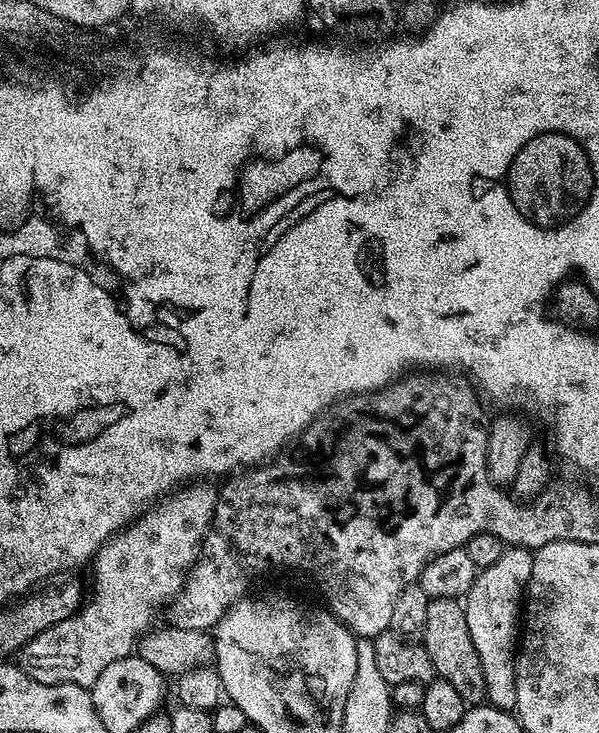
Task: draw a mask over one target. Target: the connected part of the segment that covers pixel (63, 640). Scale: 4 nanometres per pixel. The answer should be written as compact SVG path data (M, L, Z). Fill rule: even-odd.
M189 482L183 486L177 487L167 498L161 498L155 504L144 509L128 527L123 528L121 532L111 536L103 546L96 551L94 559L91 561L92 568L92 597L85 599L81 603L80 609L74 614L70 614L70 618L66 618L62 622L58 622L54 626L50 626L50 630L42 630L42 634L38 634L34 638L30 638L30 642L26 642L26 646L20 649L18 653L18 667L26 674L30 674L30 678L34 678L34 682L42 682L43 684L77 684L86 689L91 689L94 682L98 682L98 674L102 674L102 670L106 670L106 666L110 666L113 662L118 662L118 658L126 658L133 655L137 651L138 645L142 637L153 631L156 619L160 616L160 611L167 609L172 601L184 591L184 582L188 578L189 571L193 564L200 559L204 546L204 538L208 534L209 528L213 527L216 518L216 498L218 495L217 485L212 482Z

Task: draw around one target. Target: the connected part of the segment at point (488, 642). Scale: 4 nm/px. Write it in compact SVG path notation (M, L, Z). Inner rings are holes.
M509 547L494 562L494 566L481 568L476 573L474 586L470 586L462 603L466 610L466 626L470 626L470 638L474 642L474 650L478 650L478 662L482 662L482 674L486 678L486 700L495 708L507 710L516 706L516 658L518 655L518 625L522 620L522 601L532 573L533 553L526 548Z

